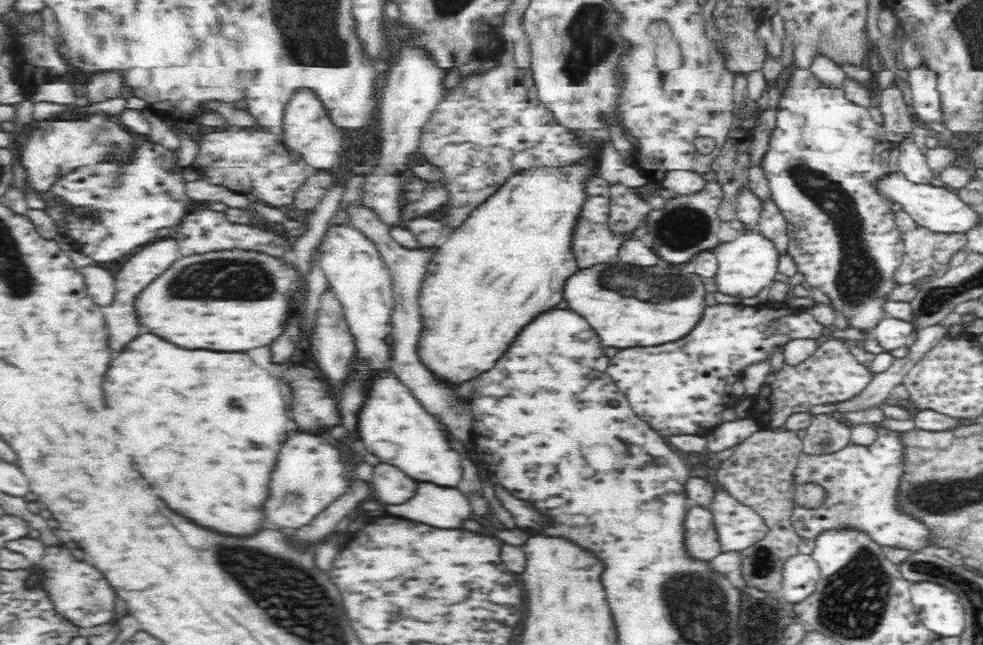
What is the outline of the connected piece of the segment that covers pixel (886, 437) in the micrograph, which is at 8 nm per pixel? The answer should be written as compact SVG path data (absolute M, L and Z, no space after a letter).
M878 423L872 424L876 428L877 437L876 440L870 446L858 446L857 444L848 444L843 447L842 450L834 452L834 454L826 454L826 456L808 456L807 454L801 454L800 460L798 460L798 466L794 470L794 477L792 481L794 484L805 483L806 481L818 483L818 485L826 488L826 502L816 508L816 510L806 510L793 504L793 514L791 516L791 523L794 526L798 536L812 539L822 530L829 529L830 527L856 527L856 529L864 529L864 532L868 533L874 541L883 546L896 546L906 547L912 551L923 549L924 547L930 547L928 545L927 530L921 526L917 520L911 518L911 516L904 516L901 512L892 512L895 508L892 508L892 488L896 488L897 480L901 475L901 442L899 442L900 432L893 431L888 428L884 428Z

